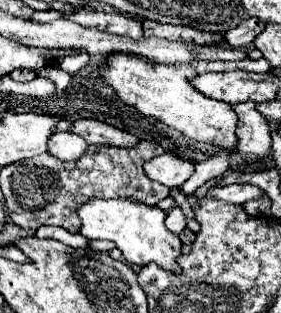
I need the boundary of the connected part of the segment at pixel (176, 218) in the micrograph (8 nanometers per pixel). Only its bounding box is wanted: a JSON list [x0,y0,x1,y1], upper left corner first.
[166,206,186,234]

